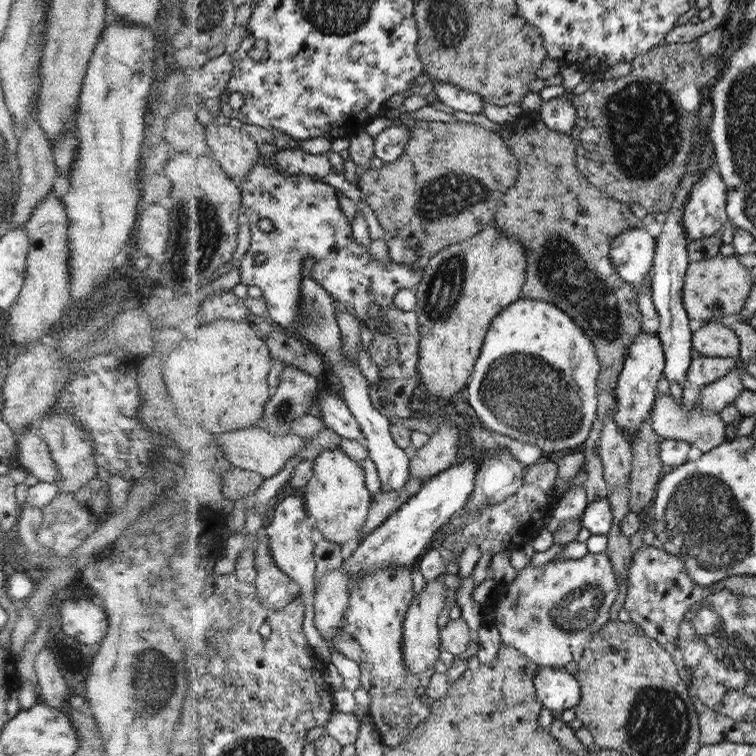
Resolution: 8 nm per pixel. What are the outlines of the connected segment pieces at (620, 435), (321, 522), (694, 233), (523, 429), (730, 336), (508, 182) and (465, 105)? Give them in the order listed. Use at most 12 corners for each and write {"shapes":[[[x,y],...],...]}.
{"shapes":[[[611,417],[602,421],[600,449],[609,491],[629,480],[631,443]],[[339,445],[316,458],[304,497],[316,528],[362,543],[374,498]],[[715,164],[684,206],[689,241],[726,222],[727,183]],[[555,303],[491,322],[467,401],[556,452],[596,420],[602,366]],[[719,320],[695,324],[704,357],[739,356],[740,339]],[[476,123],[414,126],[359,182],[426,261],[492,222],[520,164]],[[434,81],[441,103],[454,111],[484,114],[480,95]]]}

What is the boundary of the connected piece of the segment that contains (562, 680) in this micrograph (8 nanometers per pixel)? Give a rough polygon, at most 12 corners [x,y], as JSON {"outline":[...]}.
{"outline":[[539,665],[533,681],[550,710],[579,704],[582,684],[564,668]]}

